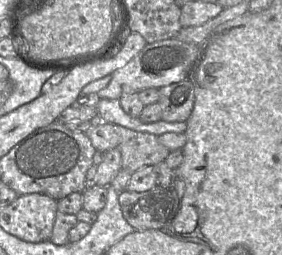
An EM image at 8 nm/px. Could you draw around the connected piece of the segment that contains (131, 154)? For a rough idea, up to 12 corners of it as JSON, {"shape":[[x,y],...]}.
{"shape":[[116,124],[122,169],[156,166],[170,153],[154,134]]}

